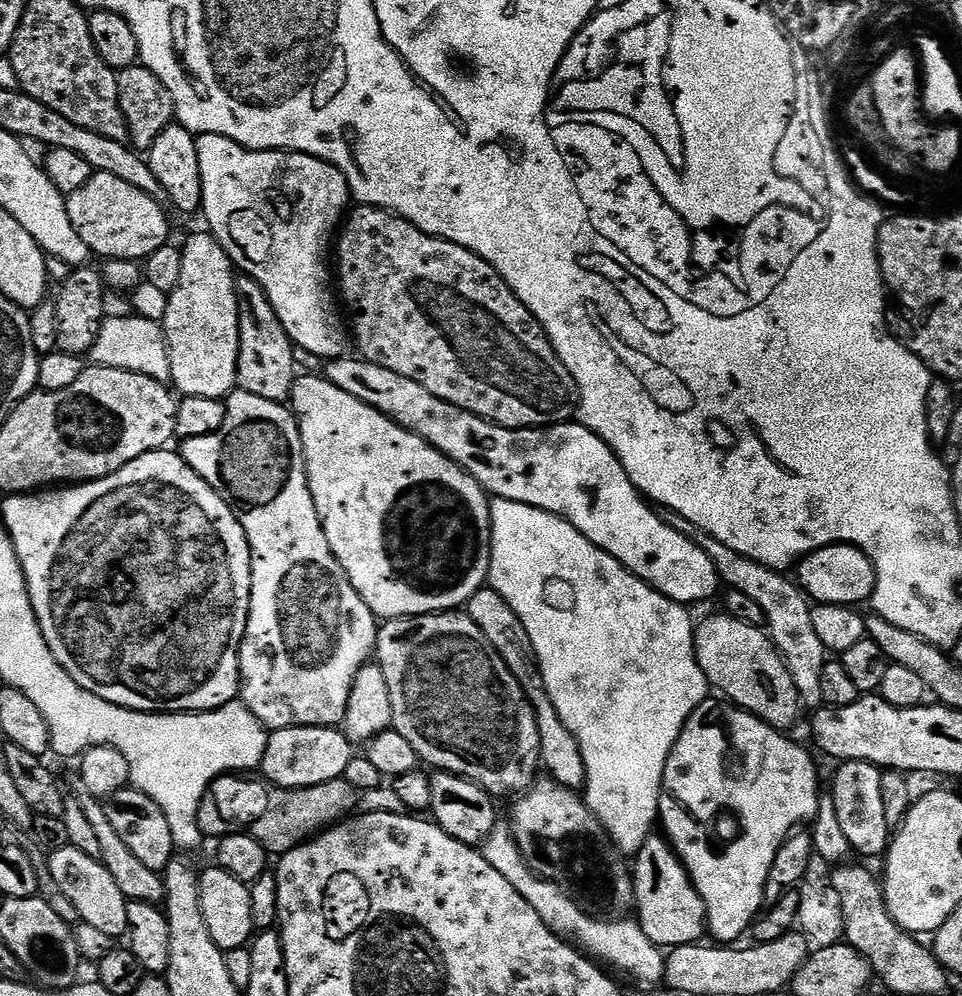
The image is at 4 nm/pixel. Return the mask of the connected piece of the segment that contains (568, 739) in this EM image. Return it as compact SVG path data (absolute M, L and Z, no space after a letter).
M485 586L468 599L466 614L475 622L478 630L486 634L486 642L490 642L490 646L498 650L498 658L506 662L510 674L514 674L518 686L522 686L524 697L534 710L538 722L540 763L543 771L545 773L548 771L547 775L564 788L583 789L588 775L586 774L586 762L582 758L582 750L574 734L570 734L570 730L562 722L558 710L554 710L554 702L546 690L546 682L544 675L540 673L540 661L536 659L536 651L530 642L530 634L518 618L518 614L510 606L510 602L506 602L506 598L502 598L502 594L498 594L491 586Z

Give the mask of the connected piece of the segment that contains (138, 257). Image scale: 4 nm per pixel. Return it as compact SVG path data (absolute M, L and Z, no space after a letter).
M96 172L67 201L70 222L78 230L78 238L86 242L89 253L97 252L108 260L143 262L158 246L169 243L168 216L160 209L161 201L130 186L130 182L122 182L122 178L114 178L114 174Z

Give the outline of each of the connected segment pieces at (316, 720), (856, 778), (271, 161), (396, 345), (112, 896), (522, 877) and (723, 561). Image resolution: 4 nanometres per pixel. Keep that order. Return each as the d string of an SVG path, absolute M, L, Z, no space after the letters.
M236 390L227 397L224 421L221 422L217 432L211 432L198 438L190 438L183 441L179 446L181 448L178 448L178 452L179 455L183 456L184 461L232 507L232 512L238 518L238 522L246 530L246 538L252 551L252 593L248 599L248 611L246 613L248 621L245 624L243 621L242 639L239 641L239 699L250 710L250 714L254 714L254 718L258 718L260 723L268 730L292 728L295 724L298 726L314 726L315 728L339 725L346 714L346 706L350 698L350 690L354 686L354 678L358 674L358 670L362 670L365 664L373 659L376 651L378 617L368 609L366 602L362 602L358 590L354 590L350 578L344 573L338 558L330 550L330 542L326 542L326 534L324 528L320 525L318 510L314 506L314 498L310 494L308 475L304 465L304 451L300 441L300 427L296 424L295 415L283 403L275 404L266 398L258 398L258 394Z
M846 760L837 768L840 769L832 780L830 795L838 814L838 823L842 826L842 834L846 834L846 842L850 842L855 855L883 857L890 843L890 826L882 806L881 769L864 760Z
M203 134L196 145L202 174L202 216L208 219L207 231L243 275L260 283L286 334L301 353L323 358L347 357L350 332L341 309L332 305L332 292L328 289L328 283L334 280L333 273L328 273L330 249L350 208L346 178L333 164L305 152L256 152L218 134Z
M356 206L343 221L338 243L334 248L334 260L335 263L336 260L340 263L338 284L340 280L340 292L344 295L343 307L350 321L350 332L354 337L355 347L356 344L360 347L359 355L363 359L369 360L372 364L378 364L386 370L394 370L394 374L402 374L402 378L410 378L410 382L418 382L418 386L430 390L434 398L442 398L442 402L450 406L458 406L478 418L488 420L491 424L497 424L503 428L546 428L549 424L569 423L577 415L576 383L570 370L566 370L566 366L558 358L546 330L538 322L538 318L534 318L532 311L516 297L514 290L502 278L502 274L498 274L498 270L494 270L494 266L490 266L490 262L486 262L478 254L449 240L426 234L404 217L386 212L382 208Z
M71 846L51 853L48 862L59 889L74 904L83 923L94 926L97 930L102 930L102 934L110 934L113 938L123 937L129 931L126 918L128 900L122 890L118 890L118 882L114 882L110 870L106 870L103 862Z
M504 822L497 823L496 829L484 841L482 851L486 862L490 862L490 866L494 866L494 870L498 870L498 874L502 874L502 878L506 878L506 882L510 882L510 886L514 886L514 890L518 890L518 894L522 894L522 898L526 898L526 902L534 906L534 910L538 910L538 918L542 918L542 922L546 922L546 926L557 936L575 942L593 961L609 969L617 968L618 971L625 972L628 976L637 976L640 980L664 980L665 953L660 945L646 938L640 923L632 918L599 920L598 917L583 912L564 893L567 891L561 885L553 884L550 880L541 880L525 864L520 845L509 825L507 828Z
M660 508L659 514L666 526L670 526L674 530L678 530L678 534L690 538L708 555L710 562L714 562L716 573L720 575L721 581L728 588L742 590L742 594L746 594L746 598L750 598L754 602L758 602L758 606L762 606L766 631L771 636L772 643L780 651L784 665L787 666L794 678L794 686L800 695L801 705L805 709L819 709L824 704L820 679L826 663L826 653L817 632L814 631L813 605L810 603L809 597L793 581L792 585L784 577L787 575L746 558L738 550L730 550L730 546L722 546L722 542L714 539L709 532L703 532L701 528L694 526L694 522L682 518L671 508Z

